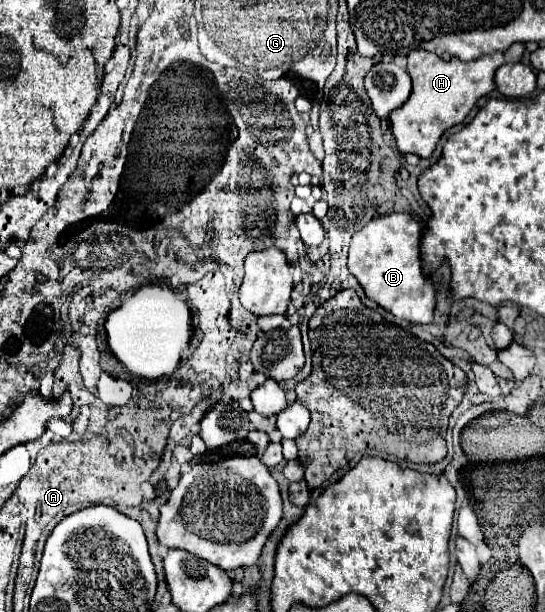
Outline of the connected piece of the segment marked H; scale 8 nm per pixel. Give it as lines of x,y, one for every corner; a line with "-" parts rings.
518,42
506,50
506,60
504,60
504,52
496,52
496,54
480,56
472,62
462,62
458,58
444,62
440,56
432,52
414,50
408,56
408,74
414,84
412,94
408,102
404,102
400,108
396,108
390,114
392,132
396,136
398,150
402,154
418,154
422,158
428,158
434,152
434,146
438,144
440,136
448,128
462,124
468,112
472,110
472,106
478,102
478,98
494,90
494,72
504,62
518,62
522,50
524,44

